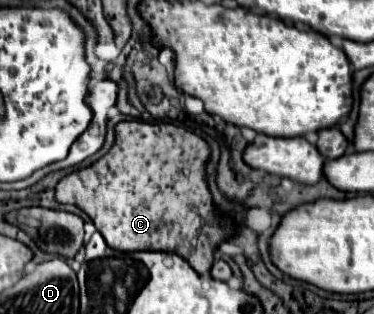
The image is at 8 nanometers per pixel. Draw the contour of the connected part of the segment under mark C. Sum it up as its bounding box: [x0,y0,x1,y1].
[56,121,234,273]

